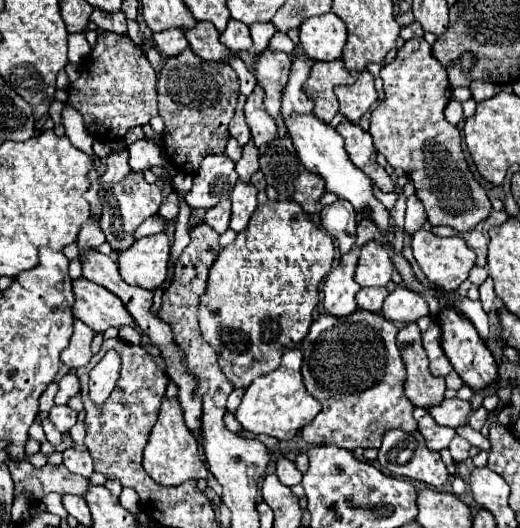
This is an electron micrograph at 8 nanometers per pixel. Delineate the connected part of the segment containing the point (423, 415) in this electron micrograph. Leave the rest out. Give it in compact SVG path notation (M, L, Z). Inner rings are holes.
M415 407L415 421L419 423L419 431L425 437L425 443L431 451L441 451L445 447L449 447L451 439L455 437L455 429L453 427L443 427L437 425L435 419L429 415L427 409L423 407Z

